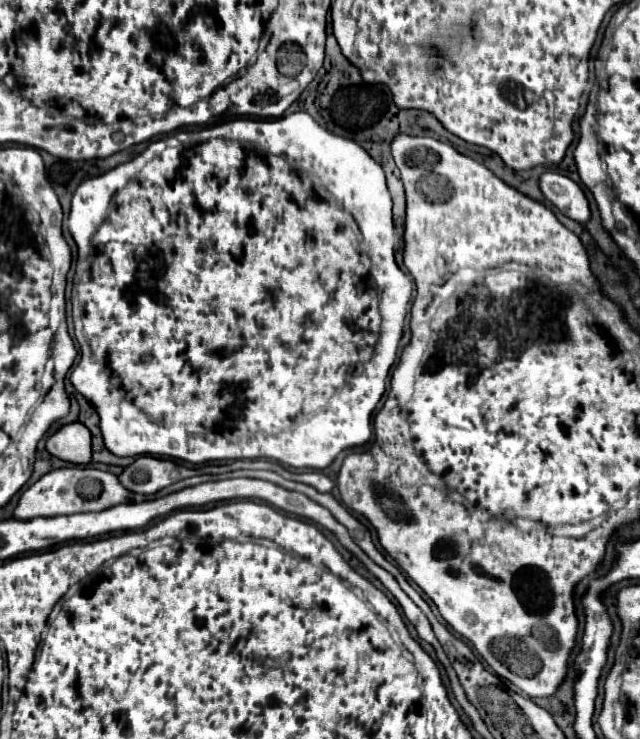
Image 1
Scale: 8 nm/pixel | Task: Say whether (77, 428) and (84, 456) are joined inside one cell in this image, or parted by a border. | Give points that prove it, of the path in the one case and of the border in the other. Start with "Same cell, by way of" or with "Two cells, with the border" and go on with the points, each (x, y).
Same cell, by way of (82, 442)

